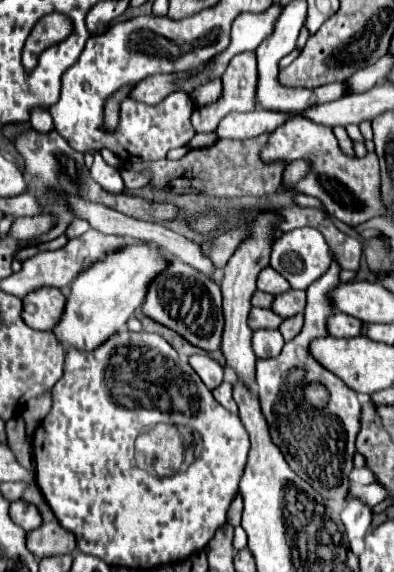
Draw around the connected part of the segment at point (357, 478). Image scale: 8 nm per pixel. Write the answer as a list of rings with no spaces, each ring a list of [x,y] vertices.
[[[362,467],[362,469],[352,469],[352,475],[348,475],[348,477],[350,477],[350,483],[362,483],[362,485],[370,485],[372,481],[376,481],[374,473],[368,471],[366,467]]]

